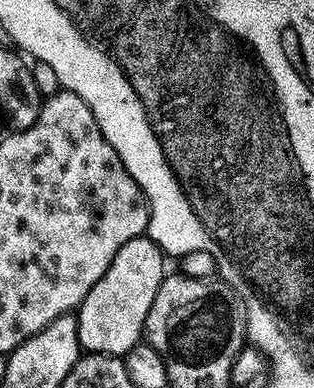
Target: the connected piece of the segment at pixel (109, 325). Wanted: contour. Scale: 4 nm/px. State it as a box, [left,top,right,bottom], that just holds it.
[80,233,164,353]

